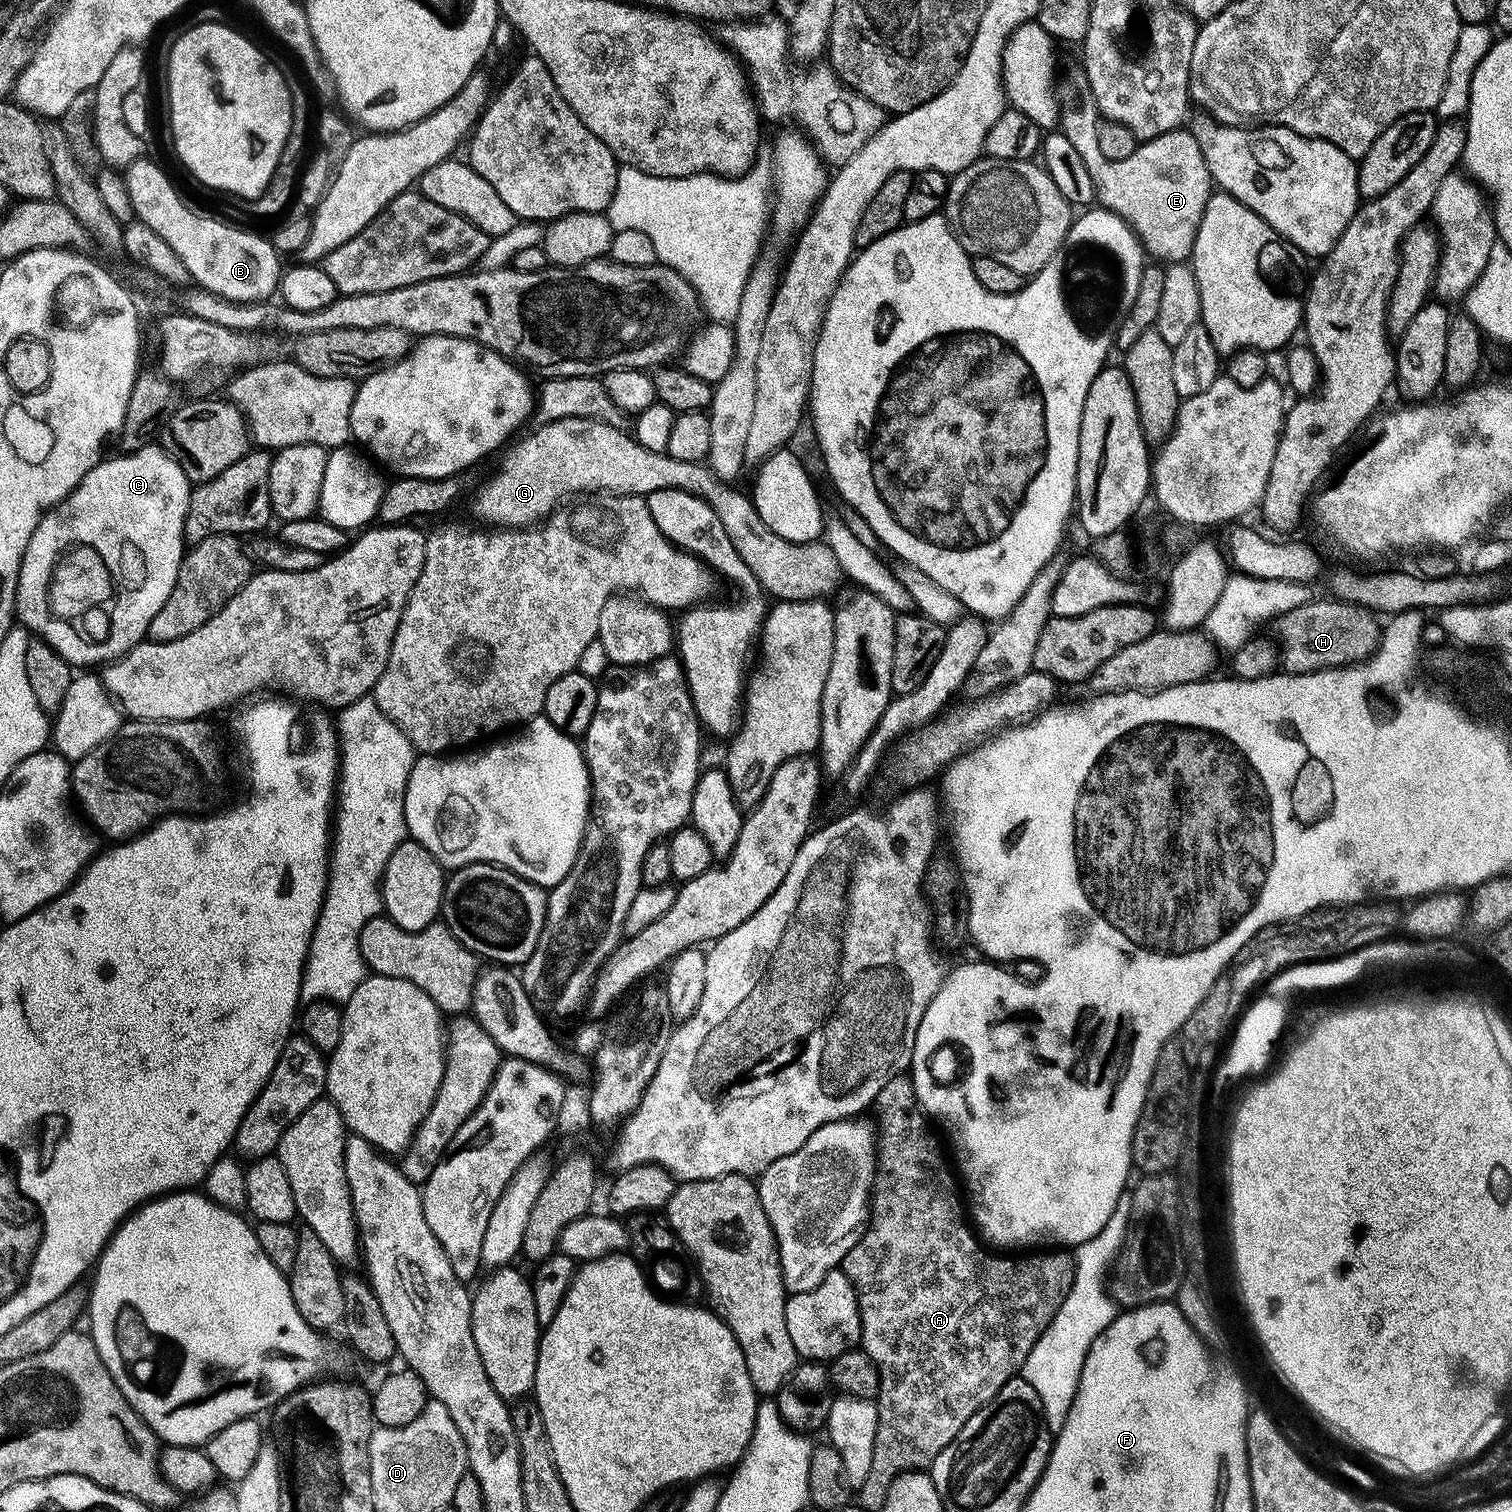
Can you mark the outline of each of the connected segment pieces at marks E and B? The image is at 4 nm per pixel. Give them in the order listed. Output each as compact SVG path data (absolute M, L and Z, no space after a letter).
M1061 107L1058 128L1070 140L1070 146L1078 150L1086 170L1090 170L1090 182L1096 191L1095 203L1124 219L1140 237L1149 257L1157 256L1165 262L1187 261L1192 255L1206 202L1214 192L1206 158L1202 158L1202 150L1191 131L1167 132L1143 141L1126 158L1111 160L1098 150L1095 123L1084 124L1080 116L1072 120L1071 110Z
M141 158L123 169L122 175L126 186L126 191L130 194L130 205L133 206L135 219L140 220L158 238L166 238L166 242L178 258L186 265L191 283L198 288L205 288L214 294L218 294L227 300L233 300L239 304L258 304L269 299L268 296L277 291L282 275L280 268L281 253L277 252L272 245L271 239L267 235L259 236L256 232L247 232L244 228L235 228L232 224L227 224L224 220L215 220L212 216L199 216L196 212L191 212L186 205L180 201L180 196L176 193L176 188L172 185L172 180L149 158Z

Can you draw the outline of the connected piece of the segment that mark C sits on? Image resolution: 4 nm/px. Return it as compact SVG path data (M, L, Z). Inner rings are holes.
M149 446L140 448L136 452L119 455L113 460L105 459L98 470L87 472L80 485L61 504L56 505L55 508L49 508L44 513L40 525L32 532L20 563L16 587L16 616L19 623L27 628L33 637L45 640L54 650L58 650L58 654L62 654L65 662L73 666L79 666L79 664L103 666L120 656L125 656L135 644L141 643L147 637L148 626L154 614L162 610L163 603L174 588L186 551L184 528L190 481L186 478L182 466L178 466L178 462L174 462L174 458L160 446ZM76 540L85 540L85 543L94 544L100 550L106 550L106 560L114 570L115 581L124 584L128 594L134 594L134 610L120 610L114 632L108 638L108 642L102 646L82 646L70 630L66 630L62 624L54 624L46 612L44 596L46 596L50 564L56 556L56 550L58 550L58 556L62 558L67 554L65 546L75 543Z

